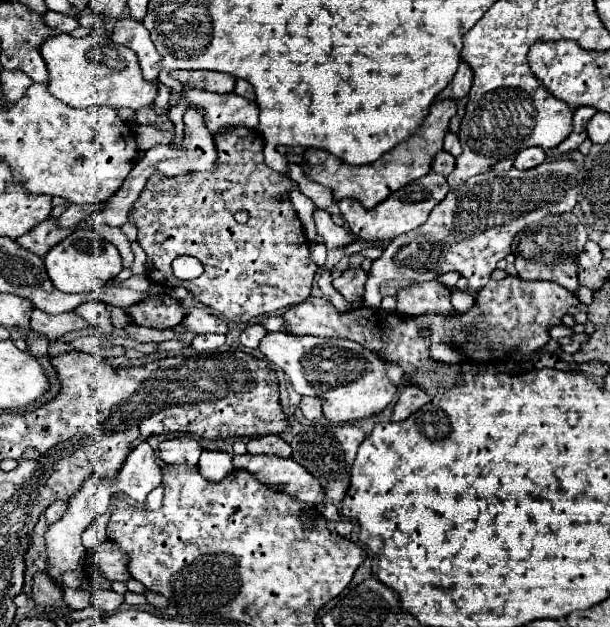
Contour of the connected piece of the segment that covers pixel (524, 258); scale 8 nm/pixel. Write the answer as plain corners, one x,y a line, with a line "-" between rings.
551,214
523,228
513,240
513,256
515,268
521,280
549,280
561,284
563,288
575,292
579,286
577,278
577,254
583,250
587,242
587,230
577,220
575,214

